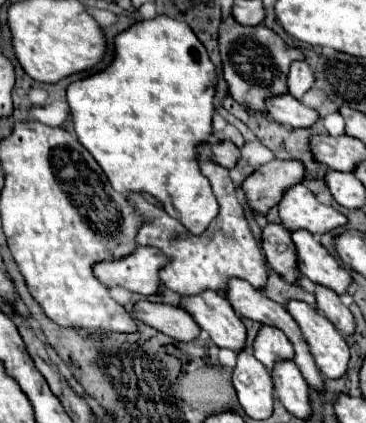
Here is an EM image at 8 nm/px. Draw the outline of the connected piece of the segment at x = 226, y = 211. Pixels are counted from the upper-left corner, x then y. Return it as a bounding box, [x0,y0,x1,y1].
[127,161,269,297]

